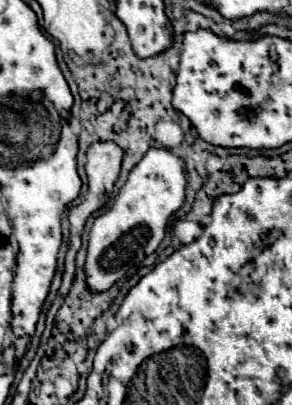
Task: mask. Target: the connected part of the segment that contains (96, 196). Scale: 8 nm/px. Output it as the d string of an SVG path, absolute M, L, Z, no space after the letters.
M97 141L93 143L89 149L87 149L87 163L85 163L85 171L87 171L87 179L89 179L89 191L87 191L87 197L81 201L81 205L75 205L71 207L71 213L69 213L69 223L71 223L71 245L69 245L69 251L67 251L67 259L65 259L65 273L63 273L63 285L61 285L61 295L65 297L71 281L73 281L73 275L75 275L75 253L79 251L81 247L81 233L83 233L83 227L85 227L85 221L87 217L101 209L111 193L113 193L113 185L119 177L119 169L121 169L121 159L123 159L123 151L117 143L113 141Z

